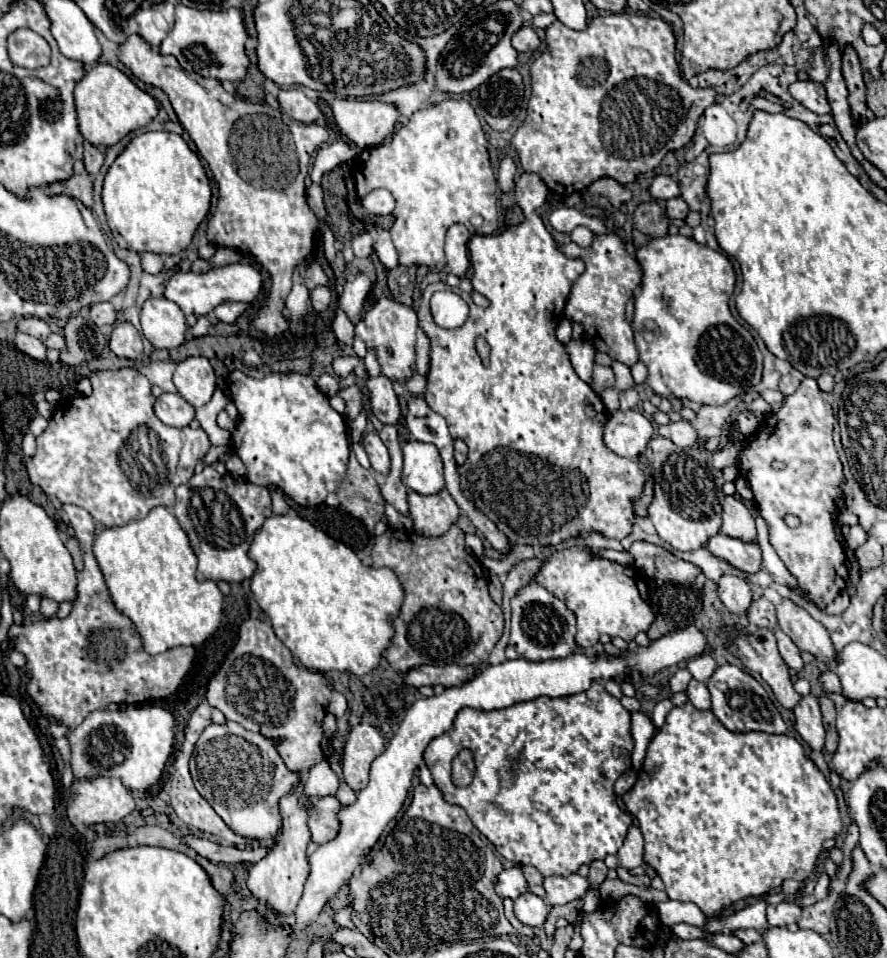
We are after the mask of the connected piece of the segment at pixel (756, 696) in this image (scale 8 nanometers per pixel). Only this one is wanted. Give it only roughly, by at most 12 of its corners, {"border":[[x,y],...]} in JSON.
{"border":[[736,665],[706,681],[730,731],[786,733],[764,687]]}

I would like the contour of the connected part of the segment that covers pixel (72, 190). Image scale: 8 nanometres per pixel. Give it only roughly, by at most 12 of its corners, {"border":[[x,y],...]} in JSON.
{"border":[[80,159],[70,179],[44,185],[46,195],[70,195],[92,205],[92,177]]}

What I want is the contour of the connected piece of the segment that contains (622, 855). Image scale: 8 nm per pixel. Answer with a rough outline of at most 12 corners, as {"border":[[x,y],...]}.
{"border":[[630,825],[624,845],[616,853],[624,869],[644,863],[644,839]]}

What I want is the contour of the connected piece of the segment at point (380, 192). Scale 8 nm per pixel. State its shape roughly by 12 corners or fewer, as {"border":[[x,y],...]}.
{"border":[[374,189],[362,199],[372,215],[390,215],[396,201],[390,191]]}

